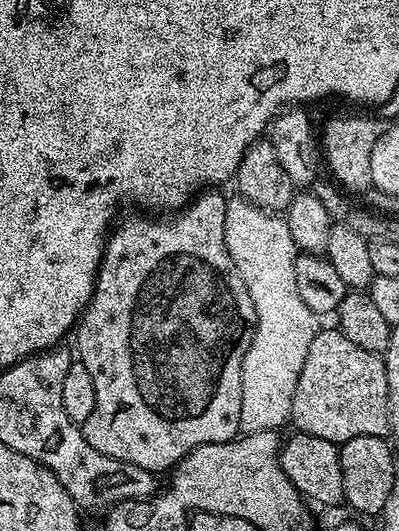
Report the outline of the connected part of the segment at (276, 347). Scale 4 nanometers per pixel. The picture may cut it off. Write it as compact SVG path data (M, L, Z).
M229 200L226 207L226 247L230 251L230 259L234 259L234 267L240 272L246 291L250 291L256 312L252 342L242 359L240 433L271 433L280 431L284 424L287 426L292 420L294 387L298 387L298 375L302 375L306 351L310 351L310 343L314 343L314 335L318 331L318 315L310 311L306 303L302 303L302 295L298 295L298 287L294 283L294 263L298 250L295 239L290 235L287 220L269 210L258 208L251 201L235 200Z

